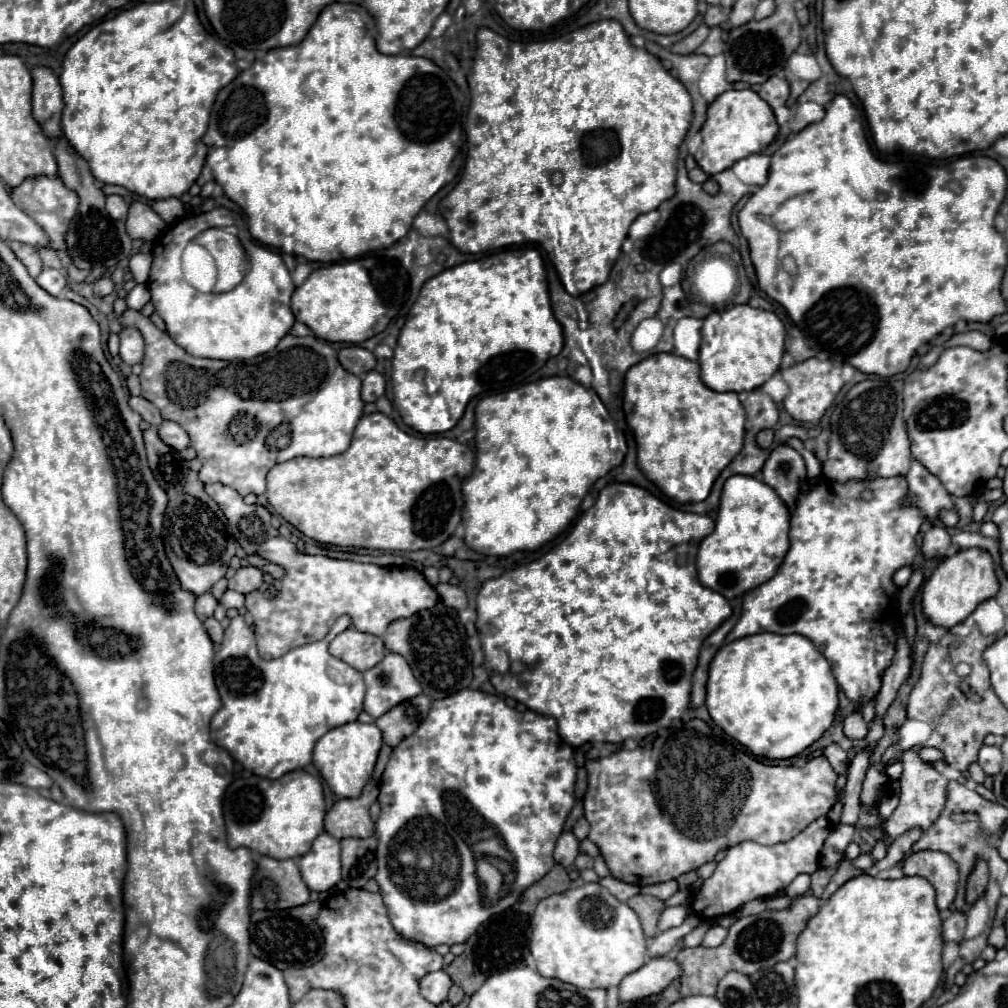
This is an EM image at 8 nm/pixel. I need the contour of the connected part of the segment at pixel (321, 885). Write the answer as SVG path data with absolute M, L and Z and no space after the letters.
M321 832L311 850L299 858L299 870L309 890L325 892L341 880L341 846L339 840Z

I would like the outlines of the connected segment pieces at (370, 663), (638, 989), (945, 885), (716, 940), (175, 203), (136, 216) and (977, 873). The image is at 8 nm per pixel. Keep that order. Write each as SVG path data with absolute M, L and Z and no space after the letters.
M347 628L329 644L329 652L359 672L365 672L383 660L385 646L379 636Z
M651 958L639 970L627 974L619 984L619 1002L637 1002L645 996L663 992L675 978L681 976L681 968L671 958Z
M921 850L905 858L903 862L903 874L905 876L923 876L931 882L931 886L937 892L937 908L945 910L953 904L957 882L959 882L959 870L957 864L943 852L933 850Z
M715 924L715 926L711 926L711 928L707 930L707 934L705 934L705 938L703 938L703 946L709 946L709 948L719 946L719 944L725 940L725 936L727 936L727 930L725 930L723 926Z
M165 198L165 200L155 200L151 208L167 222L175 224L183 216L183 204L179 198Z
M133 200L129 206L129 214L127 214L127 232L131 238L139 238L139 240L157 240L167 224L149 208L149 204L141 202L141 200Z
M979 858L973 872L971 872L971 876L969 876L969 882L967 882L967 902L969 904L973 904L985 892L987 880L989 880L987 862L983 858Z

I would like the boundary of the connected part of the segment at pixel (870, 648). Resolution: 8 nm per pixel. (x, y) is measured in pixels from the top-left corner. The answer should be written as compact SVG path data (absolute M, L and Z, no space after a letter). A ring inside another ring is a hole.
M821 478L819 482L827 484L817 484L811 492L801 494L797 500L789 532L791 548L785 554L783 564L771 580L745 594L741 618L727 634L725 642L729 644L741 636L759 632L807 636L831 664L835 680L845 696L855 704L867 704L873 696L877 696L881 676L893 658L893 624L897 622L885 618L885 612L897 612L899 588L891 578L901 566L913 562L917 554L915 536L923 524L923 516L911 500L905 498L905 478L875 478L845 484ZM863 490L871 490L873 498L863 500Z

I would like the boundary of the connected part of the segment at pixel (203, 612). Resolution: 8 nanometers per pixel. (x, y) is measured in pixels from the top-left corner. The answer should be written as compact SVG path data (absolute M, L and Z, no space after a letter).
M211 592L201 594L201 596L197 598L197 602L195 602L195 612L197 612L199 620L205 620L205 618L213 616L217 604L219 604L219 602L217 602L217 598L215 598Z

